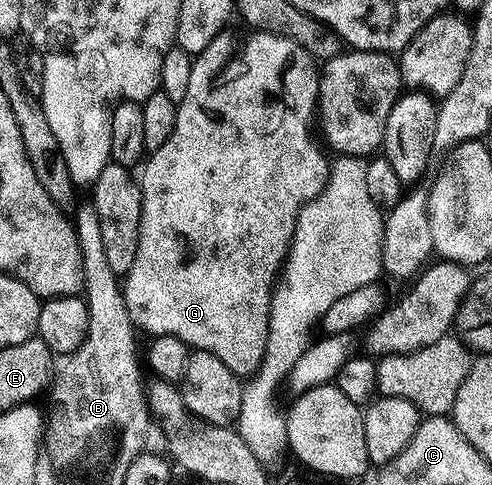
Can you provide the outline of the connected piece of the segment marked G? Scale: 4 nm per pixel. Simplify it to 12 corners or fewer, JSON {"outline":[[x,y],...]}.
{"outline":[[217,35],[140,168],[130,320],[257,374],[331,159],[298,43]]}

